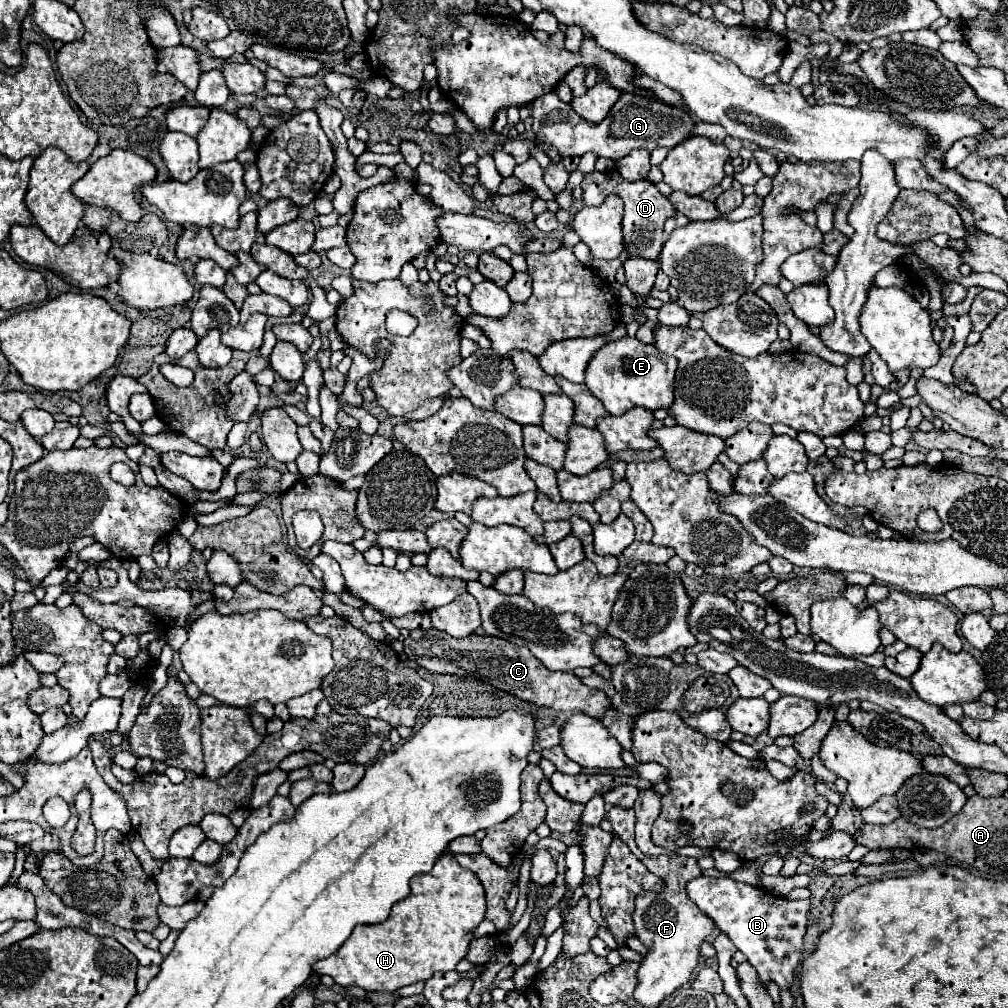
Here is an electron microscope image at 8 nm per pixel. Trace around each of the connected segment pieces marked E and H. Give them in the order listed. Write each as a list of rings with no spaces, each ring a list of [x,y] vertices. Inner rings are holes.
[[[621,338],[605,344],[589,362],[585,372],[585,384],[603,402],[609,414],[621,416],[629,408],[643,406],[649,410],[669,408],[675,400],[675,370],[677,360],[673,356],[657,352],[653,344],[643,344],[637,338]]]
[[[443,854],[429,874],[419,874],[413,878],[411,894],[405,900],[393,904],[389,918],[383,924],[363,924],[353,930],[349,940],[333,954],[313,964],[315,972],[331,976],[339,986],[359,986],[367,992],[395,992],[407,984],[419,980],[429,980],[435,972],[447,972],[457,966],[461,954],[473,938],[475,928],[485,918],[485,892],[477,876],[457,864],[449,854]]]

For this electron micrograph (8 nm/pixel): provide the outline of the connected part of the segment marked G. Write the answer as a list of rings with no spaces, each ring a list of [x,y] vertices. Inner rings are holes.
[[[555,90],[533,100],[531,106],[533,106],[535,140],[541,140],[541,144],[553,144],[553,148],[561,152],[561,160],[551,162],[543,170],[543,180],[555,194],[559,194],[565,188],[567,178],[569,178],[565,170],[565,158],[581,156],[585,152],[595,152],[603,158],[617,162],[635,148],[649,150],[649,152],[653,152],[655,148],[671,150],[677,144],[681,144],[685,138],[693,136],[693,128],[695,128],[695,120],[691,118],[689,110],[665,104],[663,100],[655,96],[635,94],[635,92],[623,92],[619,100],[613,104],[613,108],[609,110],[609,114],[605,116],[605,120],[601,120],[599,124],[587,122],[585,118],[577,116],[571,104],[559,100]]]

